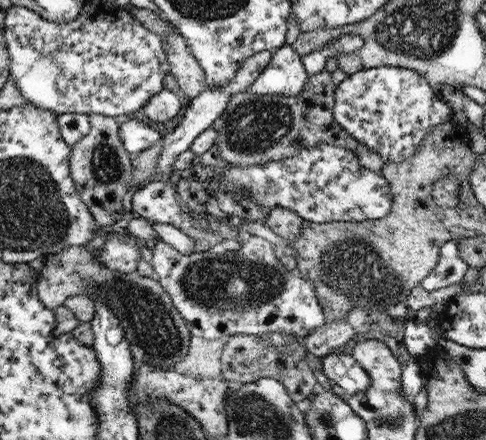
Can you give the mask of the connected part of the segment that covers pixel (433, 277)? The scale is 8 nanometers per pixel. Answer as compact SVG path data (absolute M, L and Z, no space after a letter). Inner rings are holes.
M453 239L441 248L439 264L429 276L420 282L420 285L429 292L451 286L460 282L467 268L469 264L459 257L458 245Z

